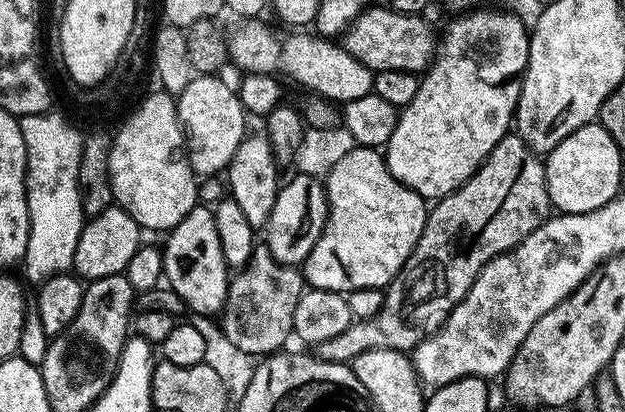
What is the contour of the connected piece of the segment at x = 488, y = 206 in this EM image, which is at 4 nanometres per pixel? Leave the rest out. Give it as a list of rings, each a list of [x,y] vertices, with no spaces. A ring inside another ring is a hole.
[[[510,132],[499,139],[492,152],[485,157],[485,162],[458,190],[452,190],[445,198],[436,199],[434,206],[437,207],[428,211],[425,227],[411,256],[384,291],[385,299],[375,317],[354,320],[346,330],[339,332],[339,336],[331,336],[331,340],[316,343],[316,353],[325,363],[349,364],[355,356],[368,350],[409,352],[422,339],[435,333],[445,322],[445,317],[467,296],[480,276],[481,269],[492,258],[498,258],[500,254],[506,254],[518,246],[536,226],[550,217],[551,203],[545,183],[545,163],[521,139],[520,134]]]

